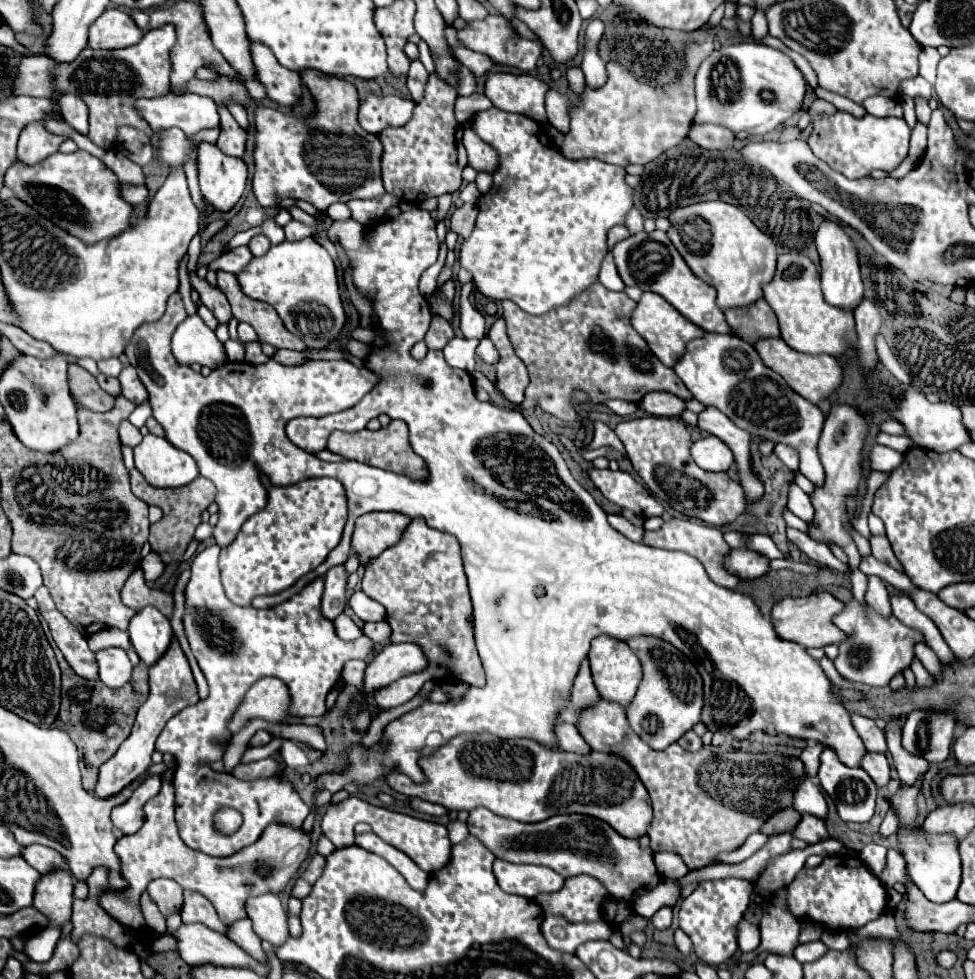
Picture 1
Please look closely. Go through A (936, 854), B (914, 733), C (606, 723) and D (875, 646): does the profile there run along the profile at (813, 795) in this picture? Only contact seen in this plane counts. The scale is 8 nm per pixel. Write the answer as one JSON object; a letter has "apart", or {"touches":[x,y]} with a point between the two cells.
{"A":"apart","B":"apart","C":{"touches":[795,788]},"D":"apart"}

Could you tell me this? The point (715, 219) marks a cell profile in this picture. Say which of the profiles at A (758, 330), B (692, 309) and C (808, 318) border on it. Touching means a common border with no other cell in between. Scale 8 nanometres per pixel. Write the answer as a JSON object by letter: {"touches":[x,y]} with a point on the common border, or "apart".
{"A":{"touches":[744,305]},"B":{"touches":[693,272]},"C":{"touches":[772,277]}}

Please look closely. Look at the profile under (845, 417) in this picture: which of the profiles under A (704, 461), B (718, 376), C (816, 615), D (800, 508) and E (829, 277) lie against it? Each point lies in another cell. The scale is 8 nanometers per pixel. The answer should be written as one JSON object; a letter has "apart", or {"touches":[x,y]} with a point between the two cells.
{"A":"apart","B":{"touches":[819,456]},"C":"apart","D":{"touches":[813,509]},"E":"apart"}

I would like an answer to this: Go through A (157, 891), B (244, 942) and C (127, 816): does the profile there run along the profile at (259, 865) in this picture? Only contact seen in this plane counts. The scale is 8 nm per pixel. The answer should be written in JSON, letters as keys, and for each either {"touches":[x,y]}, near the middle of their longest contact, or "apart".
{"A":{"touches":[165,876]},"B":{"touches":[236,919]},"C":{"touches":[143,813]}}

